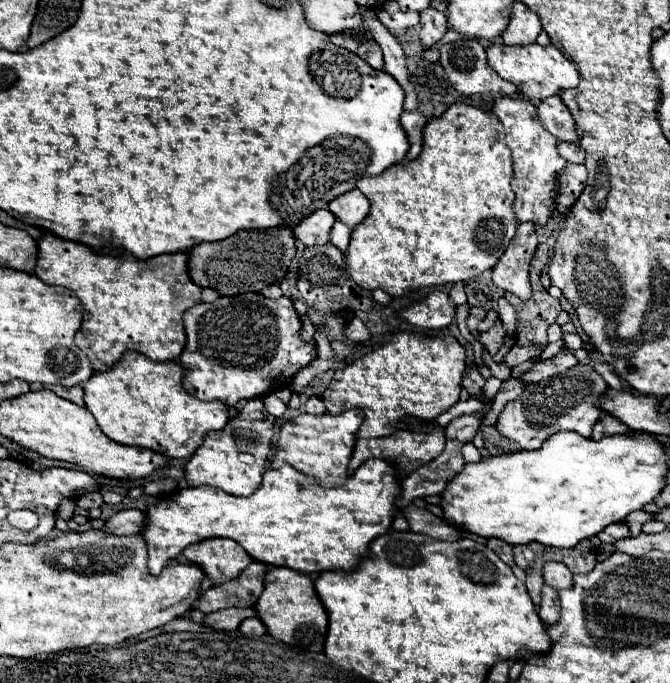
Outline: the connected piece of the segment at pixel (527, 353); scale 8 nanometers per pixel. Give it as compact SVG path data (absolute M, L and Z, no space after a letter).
M513 345L511 349L509 349L509 353L505 355L505 363L509 365L509 367L515 367L515 365L519 365L519 363L525 363L529 357L535 357L535 355L539 355L541 351L539 349L523 349L523 347L517 347L517 345Z

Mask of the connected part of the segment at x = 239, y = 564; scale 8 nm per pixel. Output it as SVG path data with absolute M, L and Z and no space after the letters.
M210 538L184 549L183 555L198 564L213 586L235 579L253 561L237 541L227 538Z

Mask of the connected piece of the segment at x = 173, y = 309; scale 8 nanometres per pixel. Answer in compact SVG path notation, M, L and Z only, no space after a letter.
M43 233L39 241L39 261L35 275L49 285L61 285L75 291L75 295L81 299L83 321L75 335L75 345L91 359L91 363L97 363L93 365L95 371L109 369L129 349L135 349L153 361L177 361L187 343L183 313L193 305L201 303L201 293L203 293L203 287L195 285L189 279L187 253L157 255L139 261L125 251L115 256L109 253L93 253L89 251L89 247L59 239L53 233Z

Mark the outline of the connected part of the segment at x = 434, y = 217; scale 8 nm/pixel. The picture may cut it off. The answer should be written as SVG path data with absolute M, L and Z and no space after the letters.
M455 103L449 105L449 109L441 115L441 117L431 117L423 129L423 151L417 159L409 162L397 163L391 165L389 169L385 169L381 175L375 177L361 177L357 189L365 193L365 197L371 203L371 211L367 215L367 219L357 225L357 229L351 233L351 243L349 249L345 253L347 257L347 269L349 275L353 277L353 281L357 285L361 285L363 289L383 289L389 295L397 297L397 295L405 295L411 289L419 289L423 287L431 287L431 285L445 285L445 283L457 283L457 281L471 281L477 279L483 271L493 269L497 259L503 255L503 251L507 249L511 237L515 235L517 229L517 219L513 215L513 189L511 189L511 177L513 177L513 161L511 161L511 151L507 149L505 141L503 141L503 125L499 125L499 119L495 115L489 115L477 107L465 105L465 103Z

